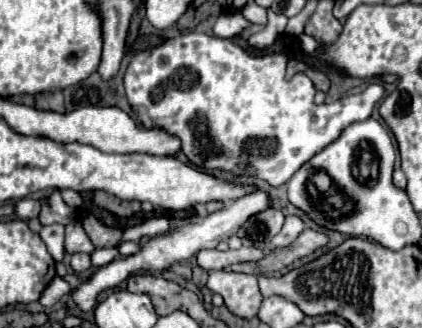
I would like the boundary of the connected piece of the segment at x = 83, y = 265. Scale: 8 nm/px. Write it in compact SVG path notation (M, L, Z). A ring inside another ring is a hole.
M73 254L71 256L71 268L77 272L77 274L83 274L83 272L87 272L89 268L91 268L91 258L89 258L89 254Z

